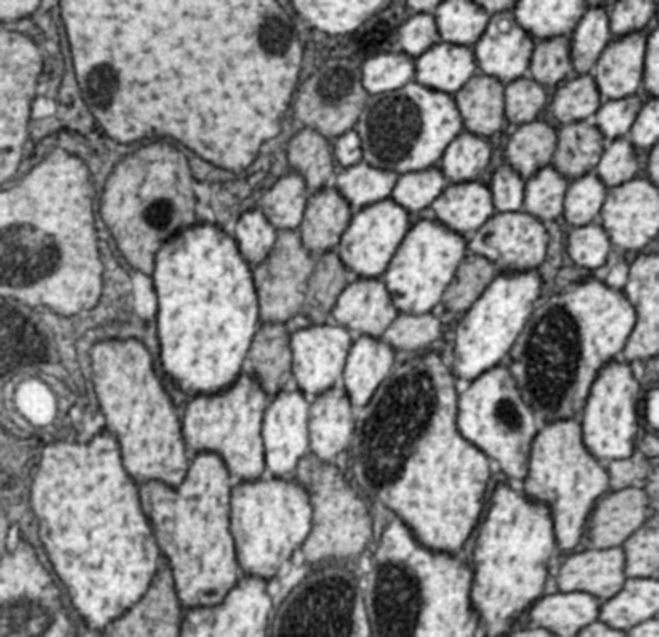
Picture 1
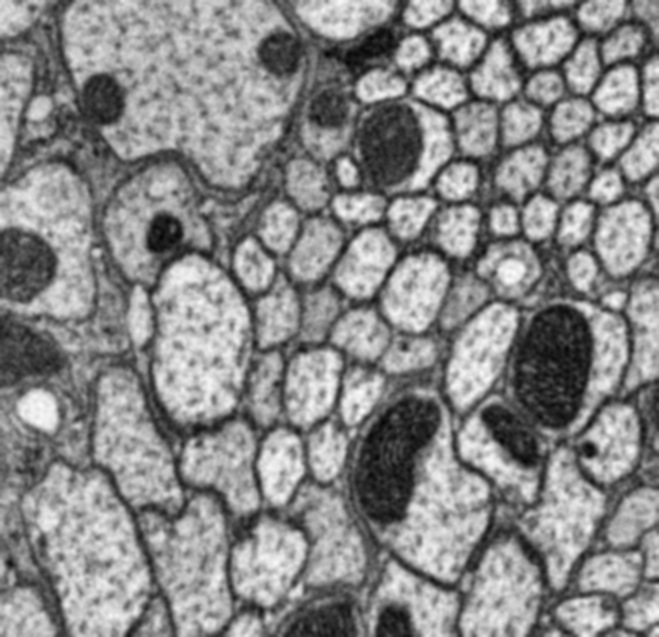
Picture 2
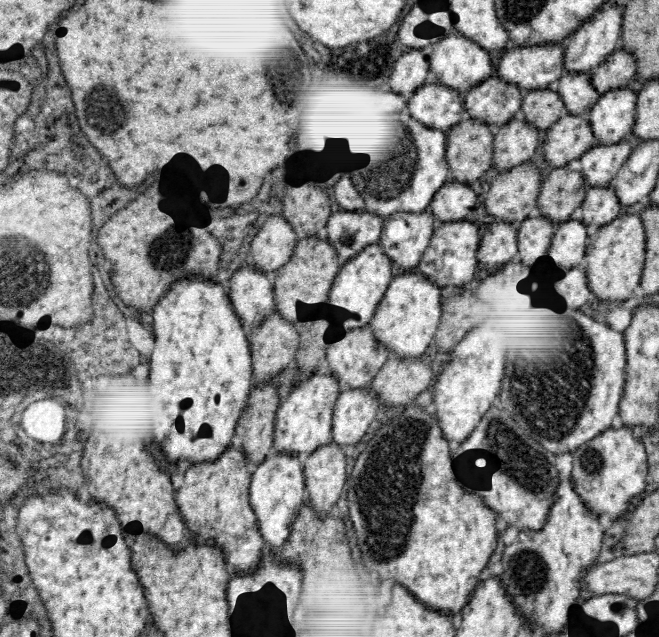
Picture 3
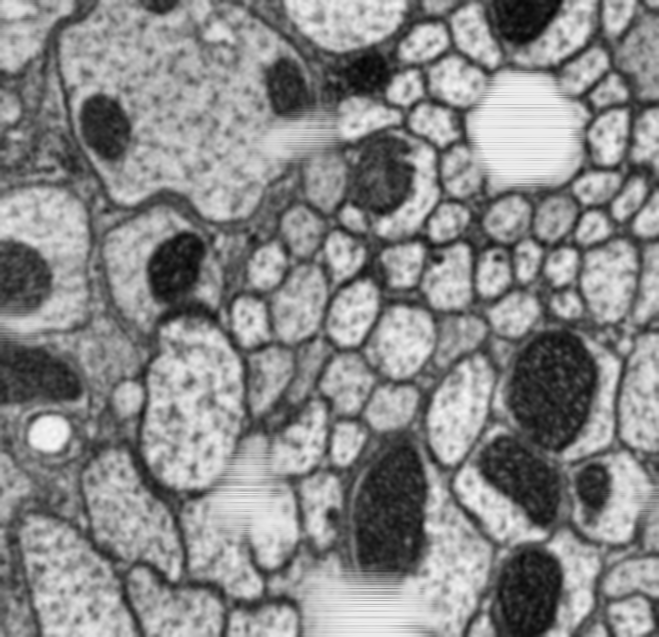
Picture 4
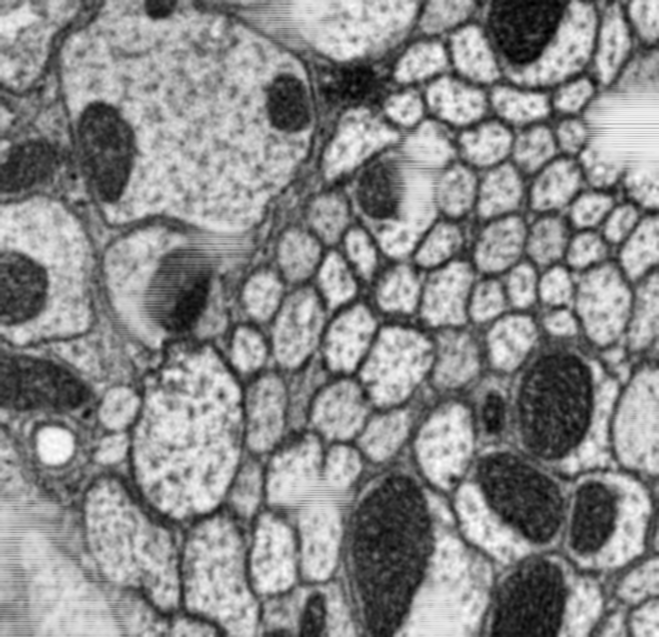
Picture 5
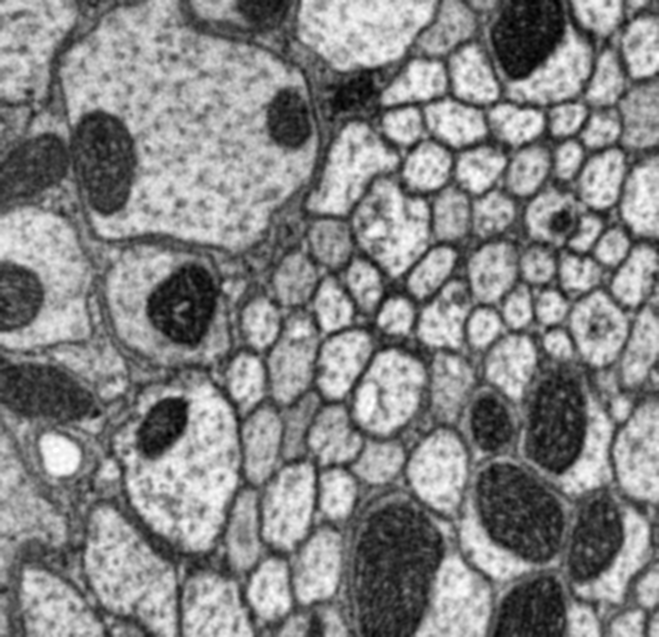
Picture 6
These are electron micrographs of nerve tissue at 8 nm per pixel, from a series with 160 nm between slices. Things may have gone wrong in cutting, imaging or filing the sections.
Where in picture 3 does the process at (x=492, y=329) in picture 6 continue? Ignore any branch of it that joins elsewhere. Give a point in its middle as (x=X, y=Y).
(x=499, y=246)

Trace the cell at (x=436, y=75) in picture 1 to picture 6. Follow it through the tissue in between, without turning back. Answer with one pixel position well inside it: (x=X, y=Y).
(x=429, y=167)

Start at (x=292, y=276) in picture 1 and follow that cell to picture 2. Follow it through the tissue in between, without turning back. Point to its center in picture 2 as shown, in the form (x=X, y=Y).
(x=277, y=316)

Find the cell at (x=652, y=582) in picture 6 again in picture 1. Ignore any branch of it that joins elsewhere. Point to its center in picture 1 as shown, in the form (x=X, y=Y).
(x=602, y=573)

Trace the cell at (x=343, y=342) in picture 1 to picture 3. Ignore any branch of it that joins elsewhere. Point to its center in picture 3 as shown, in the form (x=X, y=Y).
(x=304, y=421)

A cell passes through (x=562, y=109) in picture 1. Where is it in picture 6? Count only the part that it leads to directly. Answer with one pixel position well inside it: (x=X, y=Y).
(x=553, y=217)

